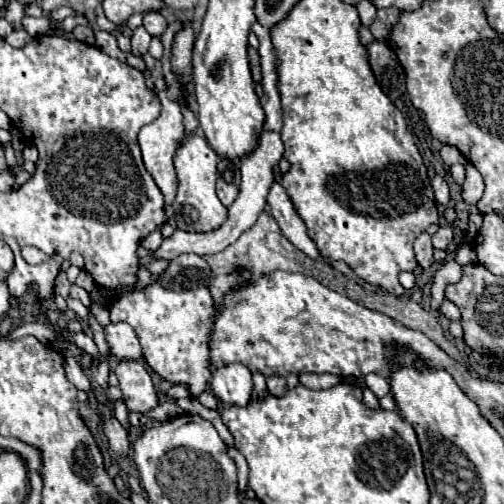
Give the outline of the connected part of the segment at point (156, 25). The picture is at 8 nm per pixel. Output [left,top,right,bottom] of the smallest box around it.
[143,12,167,36]

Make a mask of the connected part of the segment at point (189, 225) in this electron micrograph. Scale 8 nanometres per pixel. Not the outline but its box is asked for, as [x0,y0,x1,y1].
[171,132,227,232]

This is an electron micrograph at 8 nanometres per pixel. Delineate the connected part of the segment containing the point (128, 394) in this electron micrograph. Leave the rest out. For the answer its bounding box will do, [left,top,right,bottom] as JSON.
[115,360,159,414]

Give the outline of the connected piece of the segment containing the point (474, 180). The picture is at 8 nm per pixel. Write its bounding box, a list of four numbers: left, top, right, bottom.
[463,162,485,204]

